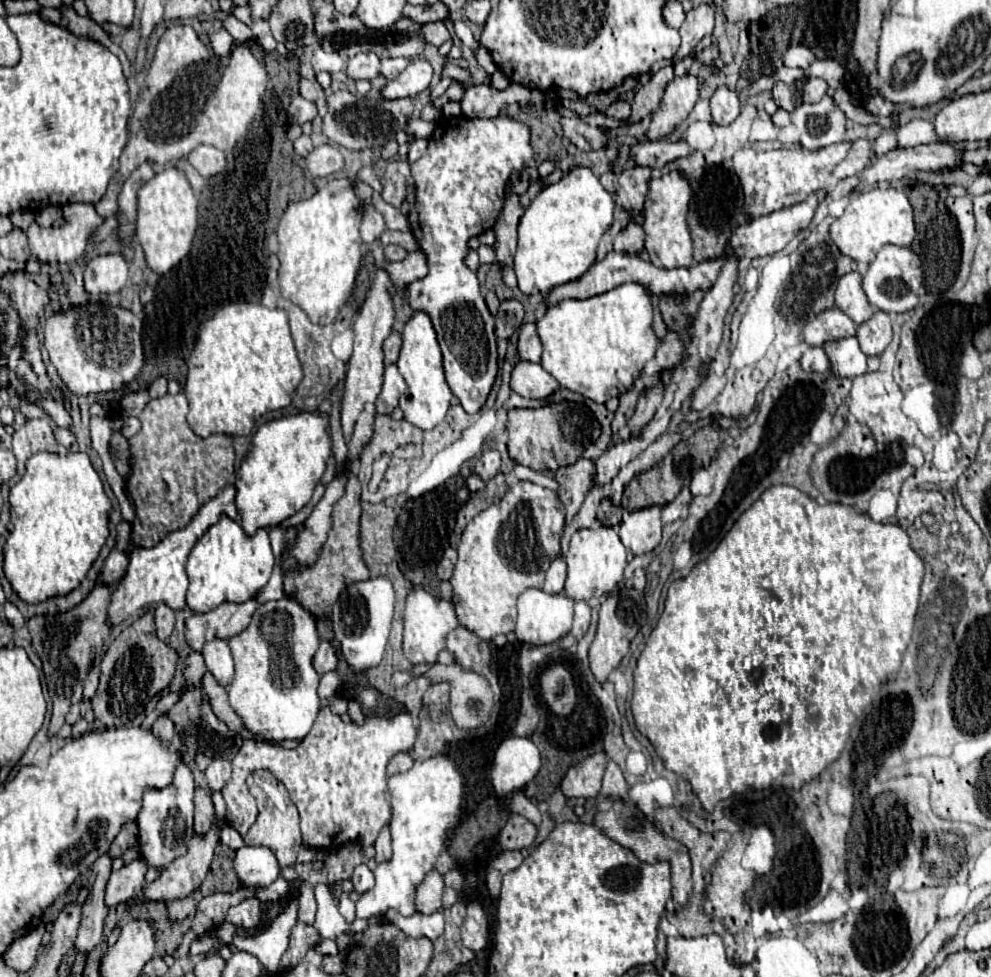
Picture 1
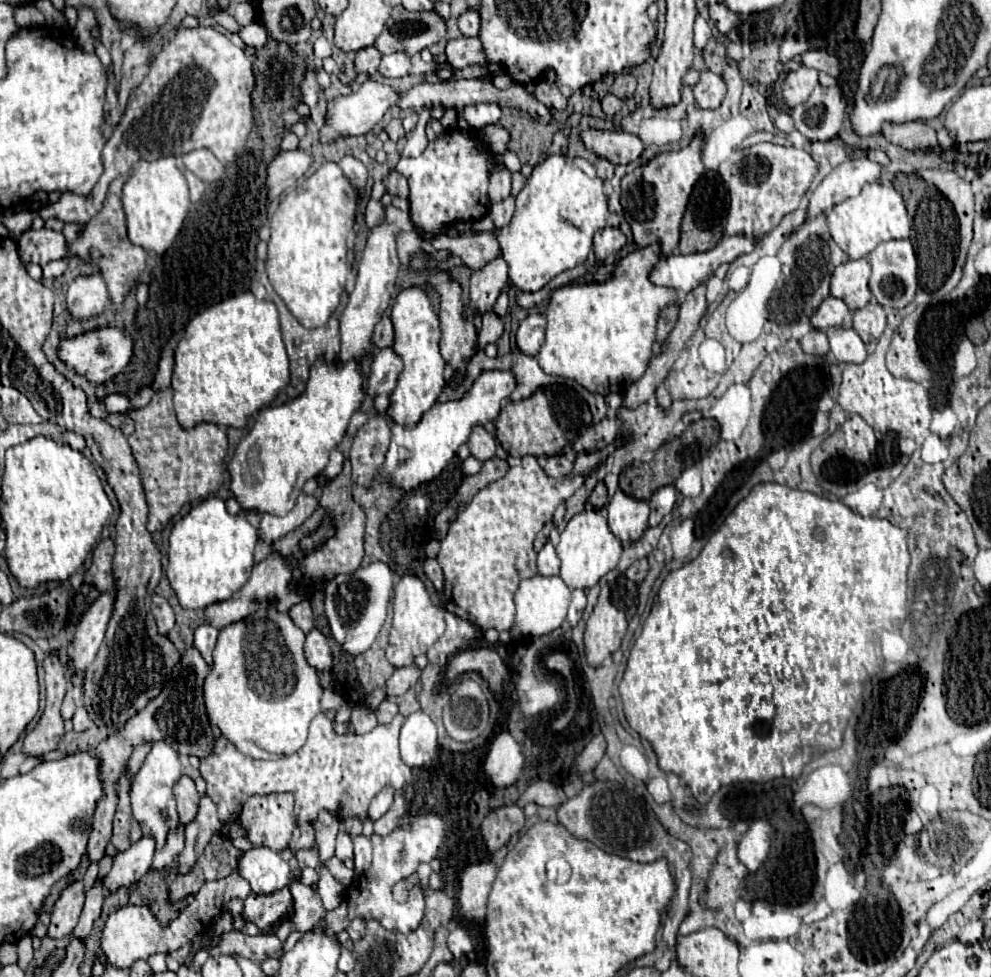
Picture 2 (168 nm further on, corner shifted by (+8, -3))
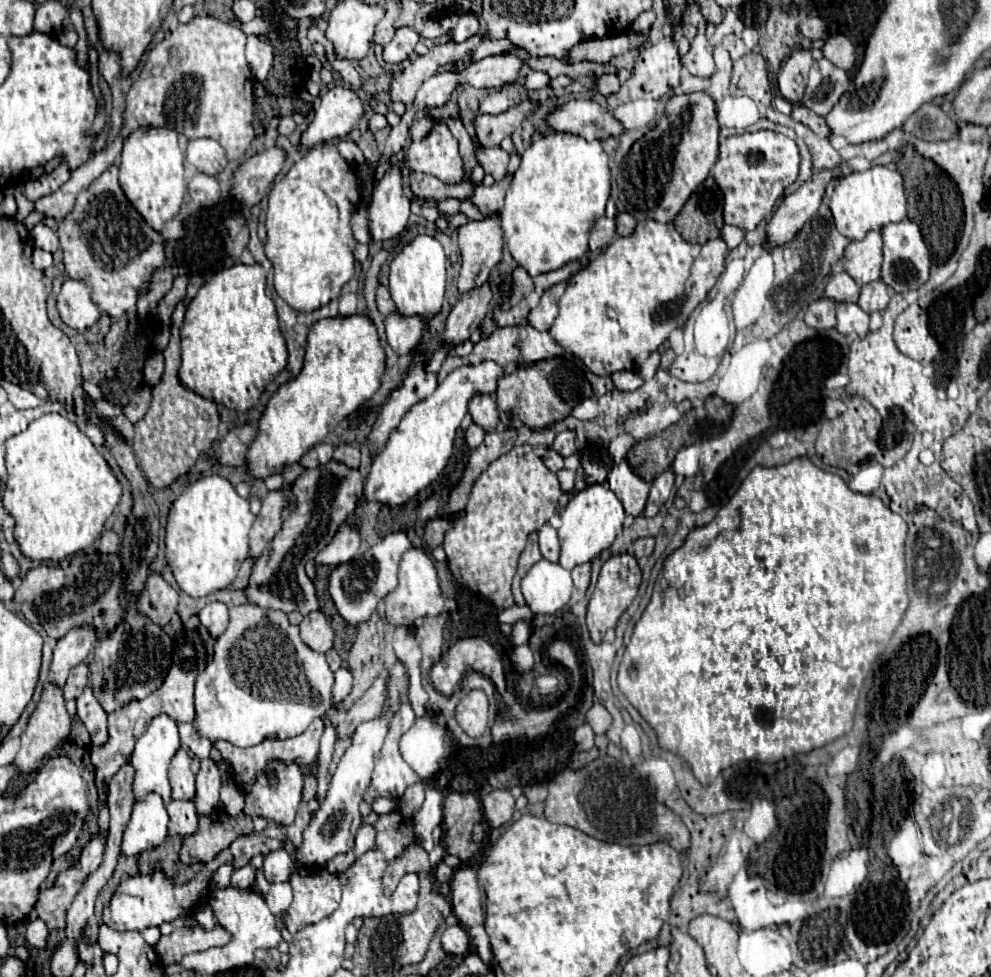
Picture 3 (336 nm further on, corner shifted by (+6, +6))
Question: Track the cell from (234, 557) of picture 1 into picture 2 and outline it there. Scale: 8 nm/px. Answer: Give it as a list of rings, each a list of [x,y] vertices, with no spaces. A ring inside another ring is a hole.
[[[211,497],[195,505],[179,519],[169,537],[169,569],[167,577],[175,595],[185,609],[205,609],[207,605],[229,599],[241,589],[255,565],[253,551],[259,535],[243,513],[229,515],[225,501]]]

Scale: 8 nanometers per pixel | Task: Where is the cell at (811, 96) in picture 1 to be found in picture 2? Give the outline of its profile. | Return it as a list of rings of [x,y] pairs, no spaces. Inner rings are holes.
[[[803,65],[797,71],[791,71],[783,81],[783,99],[785,99],[785,103],[789,107],[795,107],[795,105],[807,101],[811,91],[819,83],[817,79],[819,79],[819,73],[815,69],[803,67]]]

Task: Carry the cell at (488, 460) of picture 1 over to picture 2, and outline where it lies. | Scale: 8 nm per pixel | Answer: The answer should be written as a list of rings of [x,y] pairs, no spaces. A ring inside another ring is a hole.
[[[483,427],[473,429],[471,439],[469,439],[467,445],[469,445],[471,455],[473,455],[479,463],[485,463],[485,461],[489,461],[491,457],[495,457],[495,441],[493,441],[493,437],[491,437]]]

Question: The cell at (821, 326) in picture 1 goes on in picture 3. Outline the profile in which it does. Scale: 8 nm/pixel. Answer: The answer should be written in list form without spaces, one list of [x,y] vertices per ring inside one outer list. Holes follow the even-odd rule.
[[[837,272],[829,276],[825,284],[825,296],[837,302],[857,302],[861,286],[847,274],[847,272]]]

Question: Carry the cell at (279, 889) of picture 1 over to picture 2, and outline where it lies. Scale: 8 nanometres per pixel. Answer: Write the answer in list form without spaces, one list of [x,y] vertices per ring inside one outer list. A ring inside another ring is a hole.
[[[301,883],[289,885],[295,911],[293,911],[293,923],[299,931],[311,931],[315,927],[315,921],[325,915],[325,909],[321,905],[321,899],[317,895],[315,887],[305,887]]]

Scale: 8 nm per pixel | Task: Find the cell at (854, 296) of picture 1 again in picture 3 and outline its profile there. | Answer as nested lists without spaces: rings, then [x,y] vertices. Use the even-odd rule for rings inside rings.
[[[871,230],[863,240],[849,242],[845,248],[843,256],[843,266],[845,272],[857,280],[857,284],[869,284],[879,278],[881,272],[881,262],[883,262],[883,252],[881,252],[881,232]]]

